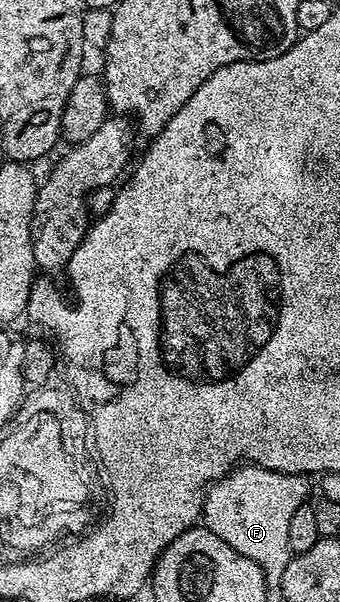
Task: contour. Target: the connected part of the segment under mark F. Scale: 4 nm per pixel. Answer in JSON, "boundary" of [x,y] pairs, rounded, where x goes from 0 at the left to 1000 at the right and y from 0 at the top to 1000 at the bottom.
{"boundary":[[[741,771],[700,772],[606,812],[597,829],[597,872],[606,880],[632,884],[632,890],[644,890],[656,904],[679,904],[679,910],[691,910],[703,924],[750,930],[750,937],[762,937],[762,944],[774,944],[794,962],[824,962],[856,925],[844,904],[856,855],[868,852],[868,844],[900,839],[909,801],[912,796],[894,787],[835,787]]]}

